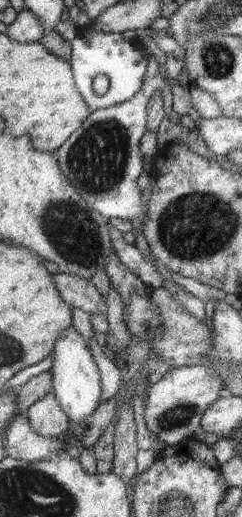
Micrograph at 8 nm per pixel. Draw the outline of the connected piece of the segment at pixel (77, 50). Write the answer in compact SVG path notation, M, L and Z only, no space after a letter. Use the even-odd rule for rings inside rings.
M89 30L81 31L71 40L71 70L74 83L81 93L90 111L106 109L107 107L127 102L136 96L142 87L147 72L148 59L140 49L136 49L132 42L121 33L93 33ZM98 75L106 75L109 88L103 95L98 95L92 88L92 83Z

